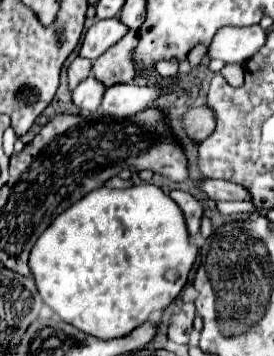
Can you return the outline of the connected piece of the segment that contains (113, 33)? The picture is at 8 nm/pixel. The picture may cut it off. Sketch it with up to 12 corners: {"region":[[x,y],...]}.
{"region":[[117,18],[87,30],[79,56],[97,60],[127,28]]}

